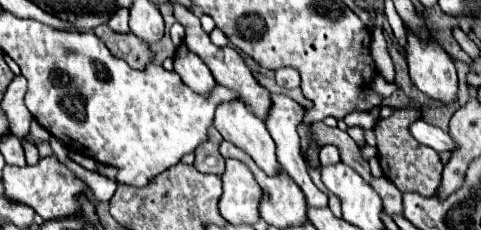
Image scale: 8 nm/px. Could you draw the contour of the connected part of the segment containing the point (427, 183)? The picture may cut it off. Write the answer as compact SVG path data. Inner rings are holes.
M408 106L408 108L394 110L394 113L386 120L378 120L374 126L378 160L380 160L384 176L390 182L394 182L398 190L414 190L424 196L434 196L440 186L440 180L442 180L444 164L440 162L440 156L432 148L428 148L412 138L408 126L410 126L410 122L420 119L423 119L422 113L416 108Z

